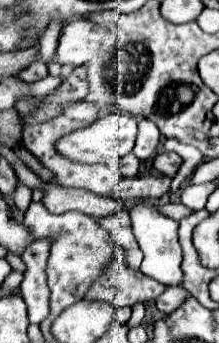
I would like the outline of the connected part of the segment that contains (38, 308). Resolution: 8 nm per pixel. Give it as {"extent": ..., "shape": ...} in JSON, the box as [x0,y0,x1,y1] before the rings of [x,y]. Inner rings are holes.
{"extent":[20,239,52,323],"shape":[[[38,239],[28,243],[24,253],[20,255],[26,263],[24,281],[20,285],[20,295],[24,297],[28,305],[28,317],[30,323],[40,323],[48,317],[48,285],[46,285],[46,265],[52,239]]]}

